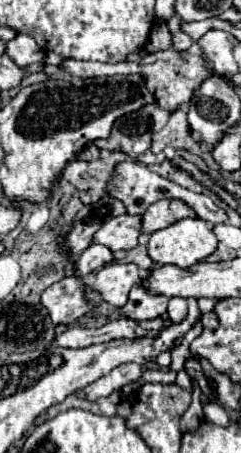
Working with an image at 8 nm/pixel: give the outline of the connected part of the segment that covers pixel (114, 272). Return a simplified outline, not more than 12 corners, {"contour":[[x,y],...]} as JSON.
{"contour":[[109,263],[95,273],[101,299],[123,307],[141,281],[133,263]]}

